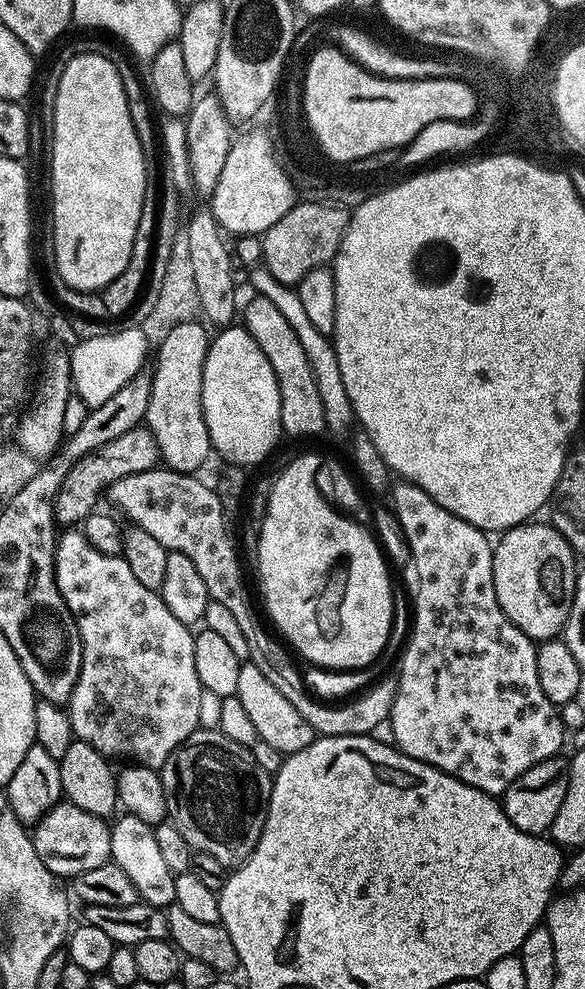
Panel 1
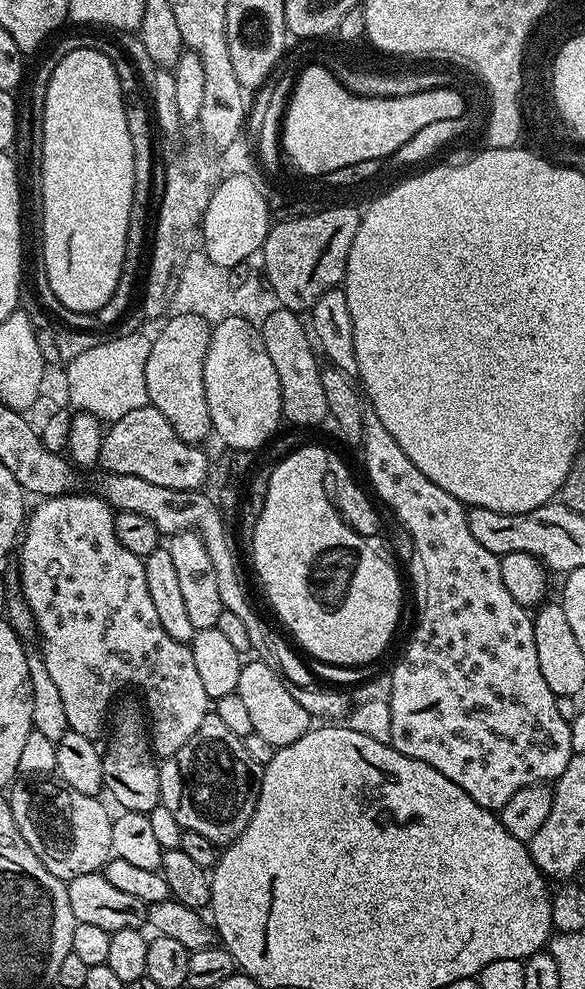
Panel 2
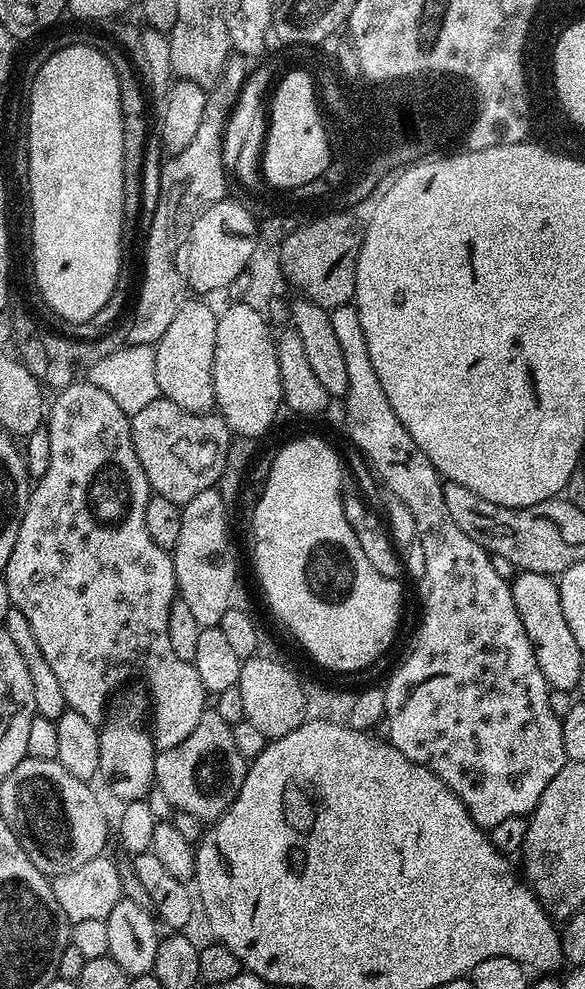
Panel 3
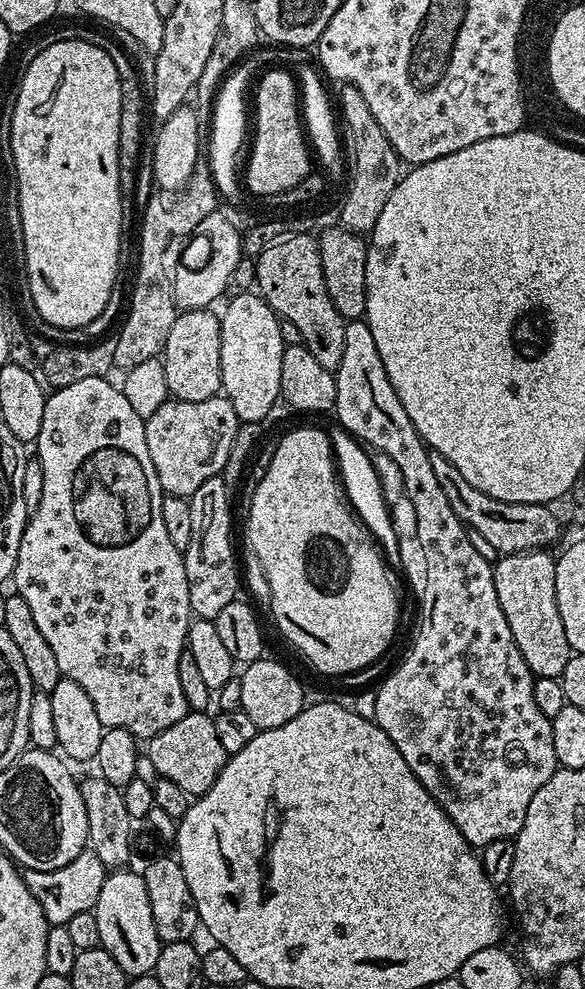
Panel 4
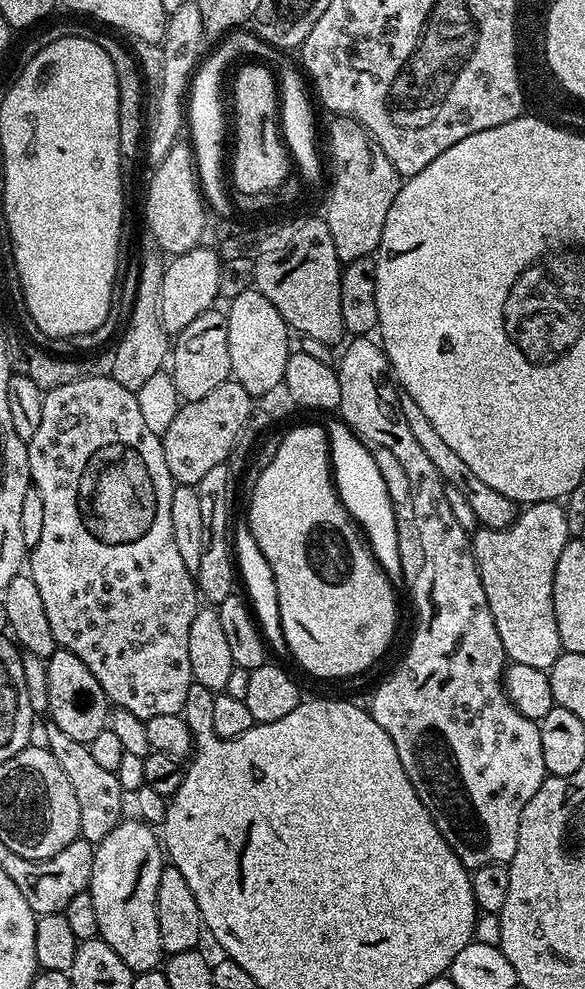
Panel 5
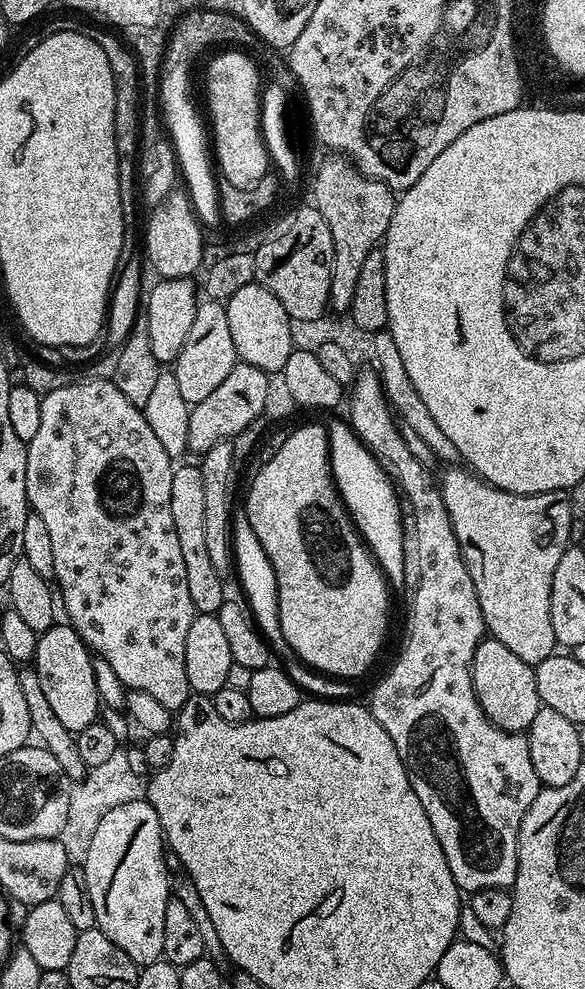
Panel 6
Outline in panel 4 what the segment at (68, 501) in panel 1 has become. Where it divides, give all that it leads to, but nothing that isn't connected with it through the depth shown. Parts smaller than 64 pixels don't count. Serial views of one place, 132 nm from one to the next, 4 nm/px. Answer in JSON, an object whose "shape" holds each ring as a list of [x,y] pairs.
{"shape":[[[222,394],[202,402],[170,398],[158,406],[154,414],[147,416],[144,422],[146,447],[150,450],[154,470],[158,470],[158,482],[165,493],[190,498],[202,482],[221,475],[241,423],[238,414],[234,414],[234,406],[230,406]]]}

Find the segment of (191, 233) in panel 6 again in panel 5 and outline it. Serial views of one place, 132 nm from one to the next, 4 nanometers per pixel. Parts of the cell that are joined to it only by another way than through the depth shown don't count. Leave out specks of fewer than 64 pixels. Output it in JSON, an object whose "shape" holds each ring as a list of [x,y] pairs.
{"shape":[[[177,142],[170,154],[166,154],[166,158],[162,158],[162,162],[151,171],[148,197],[144,200],[144,220],[148,223],[148,232],[156,239],[161,253],[168,252],[169,257],[181,256],[183,252],[197,247],[204,236],[206,201],[200,178],[196,175],[196,153],[191,143]]]}

